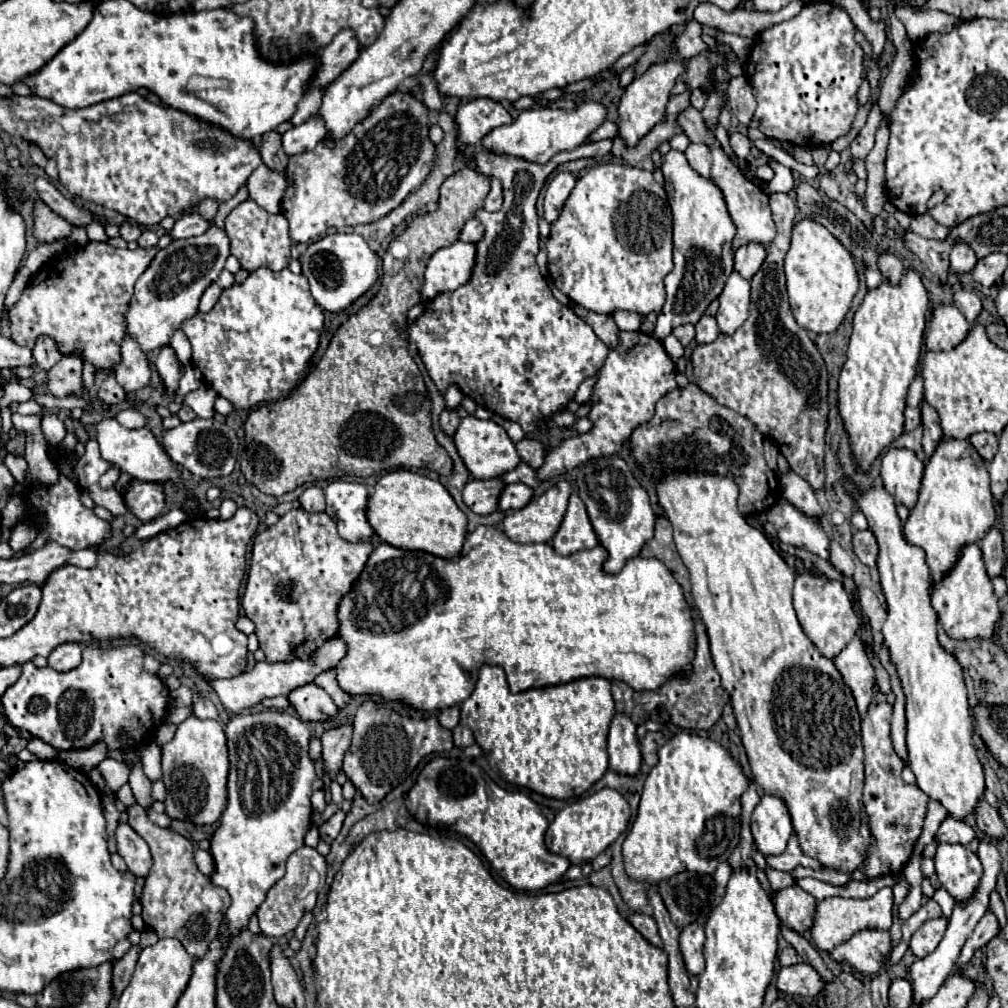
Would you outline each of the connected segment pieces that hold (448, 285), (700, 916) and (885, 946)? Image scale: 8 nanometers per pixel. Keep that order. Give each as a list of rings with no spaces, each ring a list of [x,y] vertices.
[[[454,242],[452,246],[440,248],[428,262],[422,284],[422,300],[432,300],[442,292],[456,290],[470,280],[474,266],[476,246],[466,242]]]
[[[680,872],[658,882],[658,892],[670,912],[672,922],[678,928],[708,918],[714,900],[712,884],[712,876],[694,872]]]
[[[860,930],[850,940],[842,942],[830,952],[834,962],[848,962],[860,974],[878,974],[884,970],[884,962],[890,954],[888,930]]]

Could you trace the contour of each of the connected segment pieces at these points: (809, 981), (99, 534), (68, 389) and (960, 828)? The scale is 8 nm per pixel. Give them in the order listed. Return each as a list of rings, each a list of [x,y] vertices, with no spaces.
[[[794,964],[788,968],[780,968],[776,976],[776,988],[784,994],[798,994],[798,996],[816,996],[824,982],[816,974],[816,970],[808,964]]]
[[[64,474],[58,476],[56,484],[50,484],[50,486],[36,484],[36,486],[32,486],[30,506],[32,506],[34,512],[38,512],[42,516],[38,520],[38,534],[32,540],[32,544],[26,548],[28,554],[32,554],[34,550],[40,550],[48,540],[58,542],[60,546],[64,546],[68,550],[84,550],[84,548],[98,546],[104,540],[112,538],[110,524],[106,520],[100,520],[90,508],[86,508],[80,502],[80,494],[82,494],[82,490],[78,488],[78,484]]]
[[[64,356],[50,372],[48,372],[48,388],[56,398],[68,396],[72,392],[80,392],[80,376],[82,376],[82,360],[76,356]]]
[[[948,816],[942,824],[940,824],[940,830],[936,834],[936,840],[938,842],[948,842],[948,844],[964,844],[968,846],[972,840],[976,838],[976,832],[970,824],[966,824],[964,820],[958,820],[958,818],[952,818]]]

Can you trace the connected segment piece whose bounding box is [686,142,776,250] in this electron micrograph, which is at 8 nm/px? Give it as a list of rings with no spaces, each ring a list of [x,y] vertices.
[[[690,144],[686,148],[686,158],[690,162],[690,166],[694,170],[698,170],[702,176],[708,176],[712,178],[722,194],[724,194],[724,200],[728,204],[728,212],[736,224],[736,236],[734,236],[734,250],[744,246],[744,244],[750,244],[750,242],[760,242],[760,244],[770,244],[776,236],[776,226],[774,226],[774,220],[772,220],[772,212],[770,212],[770,206],[768,206],[768,194],[752,184],[732,162],[730,158],[724,154],[722,148],[714,148],[710,150],[710,146],[702,146],[702,144]]]

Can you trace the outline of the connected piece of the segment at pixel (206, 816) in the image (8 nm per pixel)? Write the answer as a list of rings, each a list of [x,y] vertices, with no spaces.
[[[196,716],[178,724],[176,736],[162,748],[162,782],[166,784],[166,814],[172,820],[192,822],[194,826],[214,824],[226,806],[228,748],[218,720],[200,720]]]

